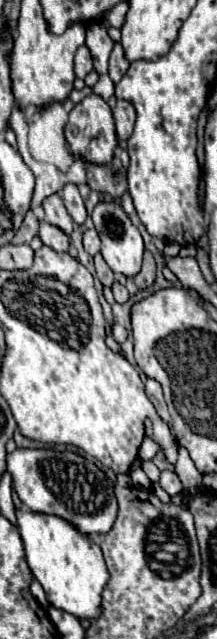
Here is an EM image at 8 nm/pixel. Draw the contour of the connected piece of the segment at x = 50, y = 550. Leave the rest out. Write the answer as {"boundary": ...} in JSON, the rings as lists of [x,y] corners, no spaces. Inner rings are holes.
{"boundary":[[[16,512],[18,514],[18,530],[22,532],[22,542],[26,548],[26,560],[42,584],[48,602],[54,608],[60,608],[76,618],[94,620],[102,610],[102,592],[108,586],[108,570],[100,552],[100,546],[82,536],[72,524],[58,516],[36,514],[36,512]]]}

